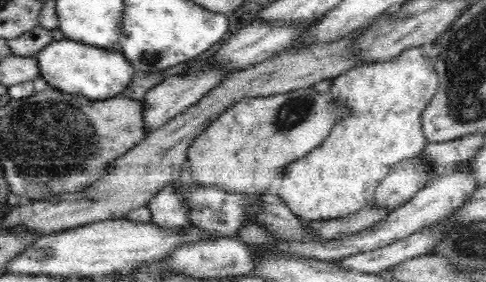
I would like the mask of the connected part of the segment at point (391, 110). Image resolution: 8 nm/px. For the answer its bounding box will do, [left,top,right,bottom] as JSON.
[271,46,438,222]

